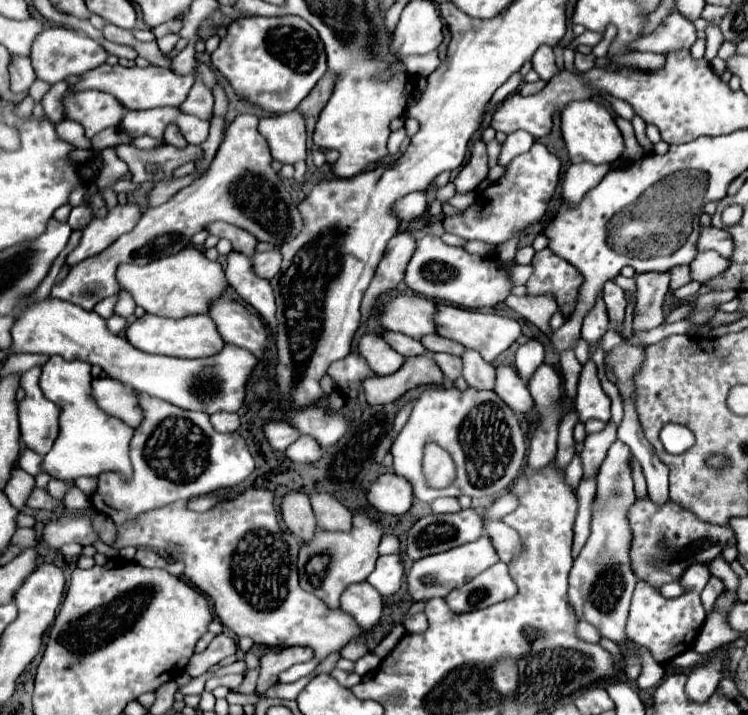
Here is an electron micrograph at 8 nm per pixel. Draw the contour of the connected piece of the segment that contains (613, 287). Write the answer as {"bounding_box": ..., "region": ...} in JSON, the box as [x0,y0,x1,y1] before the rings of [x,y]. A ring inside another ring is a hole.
{"bounding_box":[603,280,625,328],"region":[[[609,280],[603,288],[603,300],[607,304],[607,314],[609,314],[609,326],[613,328],[615,324],[623,322],[625,318],[625,298],[623,298],[623,288],[619,288],[613,280]]]}

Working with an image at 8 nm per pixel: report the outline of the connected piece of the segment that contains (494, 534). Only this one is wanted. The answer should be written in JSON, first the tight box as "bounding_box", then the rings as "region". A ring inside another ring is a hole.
{"bounding_box":[485,520,521,562],"region":[[[487,520],[485,534],[489,536],[501,562],[509,562],[515,554],[521,552],[521,540],[515,530],[511,530],[503,520]]]}

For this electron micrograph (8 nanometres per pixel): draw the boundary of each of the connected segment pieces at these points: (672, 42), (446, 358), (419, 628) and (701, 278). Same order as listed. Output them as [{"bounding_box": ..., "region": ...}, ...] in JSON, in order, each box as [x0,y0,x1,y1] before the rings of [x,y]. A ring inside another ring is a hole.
[{"bounding_box":[631,12,695,54],"region":[[[673,12],[651,34],[639,38],[639,42],[633,42],[631,50],[667,54],[673,50],[689,50],[695,40],[695,26],[679,12]]]},{"bounding_box":[431,352,461,382],"region":[[[437,352],[437,354],[431,354],[431,358],[437,362],[437,366],[441,368],[441,372],[445,374],[445,378],[449,382],[453,382],[457,376],[461,376],[461,358],[459,356]]]},{"bounding_box":[403,614,427,634],"region":[[[413,614],[413,616],[407,616],[403,620],[407,632],[413,632],[413,634],[421,634],[423,630],[427,630],[427,618],[425,614]]]},{"bounding_box":[691,250,729,282],"region":[[[705,250],[699,252],[695,256],[695,260],[691,262],[691,272],[693,272],[693,280],[697,282],[707,282],[711,278],[715,278],[717,274],[723,274],[725,268],[729,268],[729,260],[723,260],[717,252],[713,250]]]}]

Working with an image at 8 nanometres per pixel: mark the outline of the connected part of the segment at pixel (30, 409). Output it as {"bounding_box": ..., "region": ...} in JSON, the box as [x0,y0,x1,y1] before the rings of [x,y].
{"bounding_box":[19,368,61,456],"region":[[[33,368],[21,376],[25,397],[19,402],[19,424],[23,444],[45,456],[59,436],[61,408],[39,390],[39,374],[41,368]]]}

